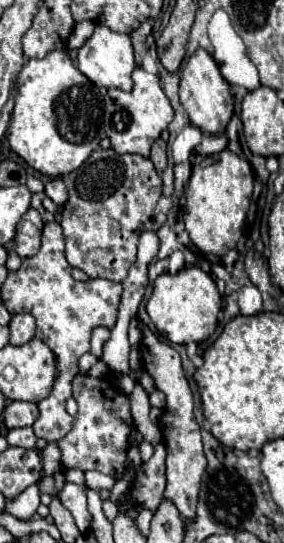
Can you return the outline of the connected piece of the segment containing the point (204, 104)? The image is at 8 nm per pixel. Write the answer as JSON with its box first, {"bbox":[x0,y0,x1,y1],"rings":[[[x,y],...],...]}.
{"bbox":[180,48,234,134],"rings":[[[198,48],[188,58],[186,68],[182,70],[180,102],[182,102],[182,106],[186,110],[186,114],[190,116],[190,122],[194,126],[198,126],[200,130],[208,132],[208,134],[220,134],[220,132],[224,132],[226,130],[226,124],[232,118],[234,104],[232,104],[230,84],[224,80],[224,76],[220,74],[218,64],[214,62],[214,58],[204,48]]]}

